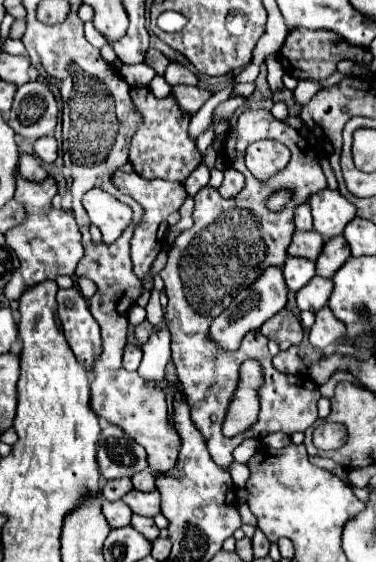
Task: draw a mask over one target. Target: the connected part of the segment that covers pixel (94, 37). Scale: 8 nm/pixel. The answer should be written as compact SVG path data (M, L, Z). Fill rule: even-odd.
M86 22L84 24L84 30L86 30L86 38L88 38L88 42L92 44L92 46L96 46L96 48L102 48L108 40L100 34L100 32L96 32L94 30L94 26L92 26L92 22Z

